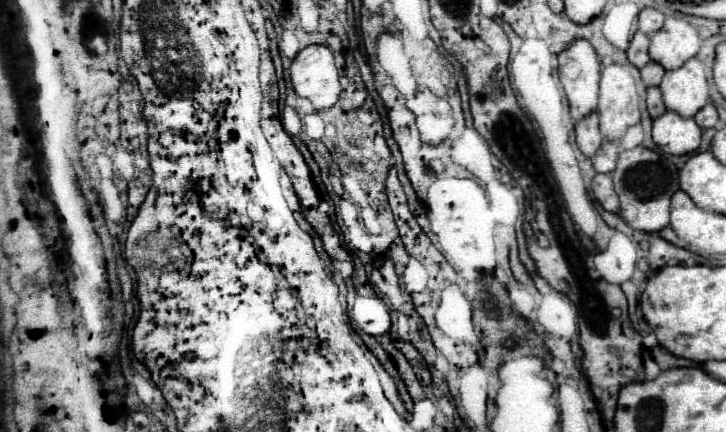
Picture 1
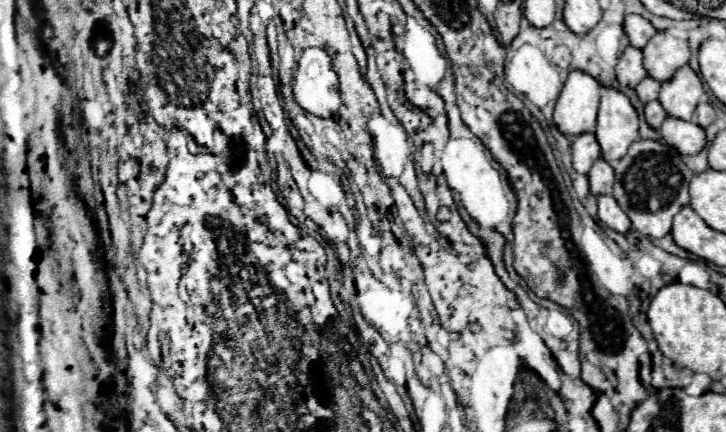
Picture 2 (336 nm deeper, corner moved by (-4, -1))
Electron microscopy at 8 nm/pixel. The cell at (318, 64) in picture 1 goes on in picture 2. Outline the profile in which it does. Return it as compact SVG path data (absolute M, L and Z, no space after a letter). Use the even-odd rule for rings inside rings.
M306 49L298 61L292 81L296 103L322 119L332 117L340 107L338 75L332 71L330 57L324 49Z

